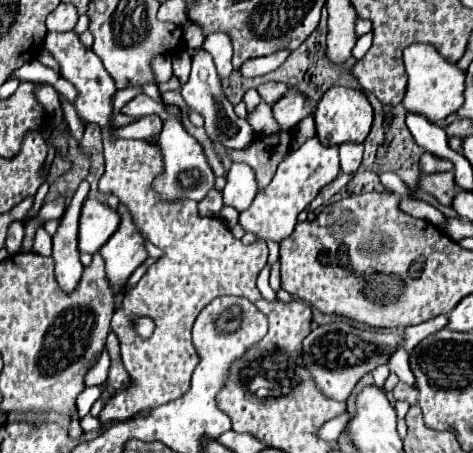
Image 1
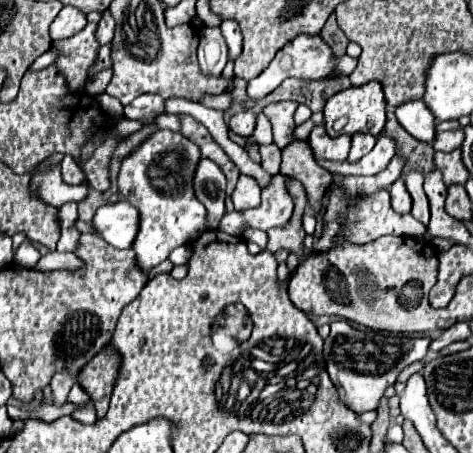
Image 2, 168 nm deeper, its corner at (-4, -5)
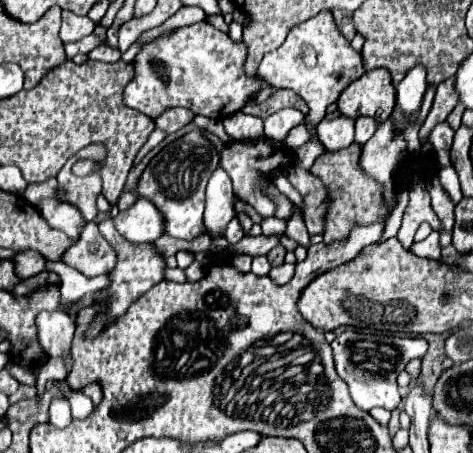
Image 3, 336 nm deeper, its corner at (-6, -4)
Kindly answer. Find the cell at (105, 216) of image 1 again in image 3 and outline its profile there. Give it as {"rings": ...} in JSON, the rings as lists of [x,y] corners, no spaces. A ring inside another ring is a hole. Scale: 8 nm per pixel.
{"rings":[[[142,197],[114,217],[114,227],[130,243],[154,243],[164,231],[158,209]]]}

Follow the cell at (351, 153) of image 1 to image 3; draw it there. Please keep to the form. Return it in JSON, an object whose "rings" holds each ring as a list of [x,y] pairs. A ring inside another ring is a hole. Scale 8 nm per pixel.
{"rings":[[[360,117],[360,119],[356,119],[356,137],[354,137],[354,143],[356,145],[364,145],[370,137],[372,137],[372,133],[376,131],[376,121],[372,121],[370,117]]]}

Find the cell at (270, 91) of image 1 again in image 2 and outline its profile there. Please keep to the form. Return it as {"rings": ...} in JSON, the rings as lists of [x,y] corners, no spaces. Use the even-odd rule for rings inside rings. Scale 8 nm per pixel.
{"rings":[[[276,102],[264,108],[264,116],[270,120],[272,130],[274,130],[274,144],[278,148],[288,146],[290,142],[294,142],[294,120],[292,114],[296,110],[296,102]]]}

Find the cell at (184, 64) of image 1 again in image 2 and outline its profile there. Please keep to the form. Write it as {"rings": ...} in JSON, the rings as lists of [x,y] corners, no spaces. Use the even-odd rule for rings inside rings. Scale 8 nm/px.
{"rings":[[[220,94],[220,96],[204,96],[202,98],[202,104],[208,106],[208,108],[216,108],[216,110],[228,110],[232,102],[232,96],[230,94]]]}

